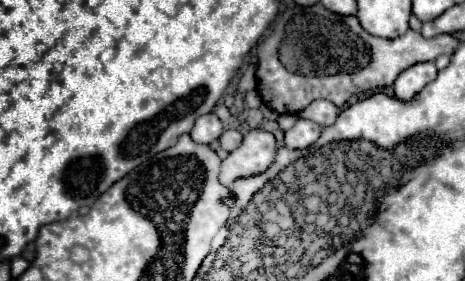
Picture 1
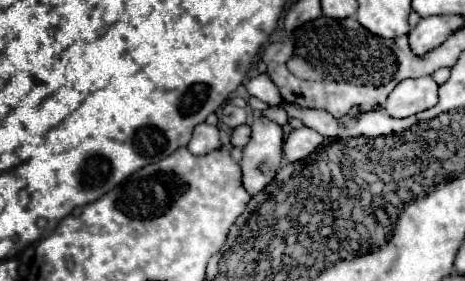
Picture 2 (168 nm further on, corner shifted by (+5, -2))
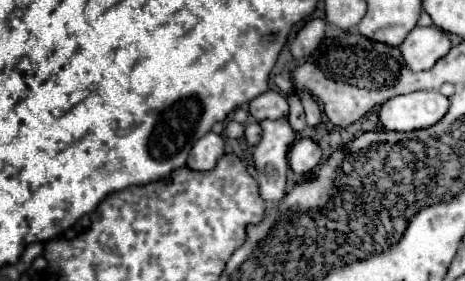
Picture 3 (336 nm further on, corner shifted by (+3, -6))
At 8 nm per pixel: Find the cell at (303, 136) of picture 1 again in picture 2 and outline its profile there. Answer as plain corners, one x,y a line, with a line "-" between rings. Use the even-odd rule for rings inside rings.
307,126
295,128
295,130
289,134
289,138
285,140
285,144
283,144
283,156
285,156
287,162
303,160
303,158
307,158
323,140
325,140
325,138
323,138
319,132
307,128

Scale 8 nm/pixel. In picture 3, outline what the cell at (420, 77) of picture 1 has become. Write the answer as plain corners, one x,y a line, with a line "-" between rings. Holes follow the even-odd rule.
417,90
393,96
381,106
379,120
385,130
409,132
439,122
449,108
449,98
437,90

